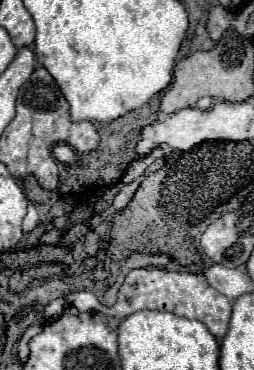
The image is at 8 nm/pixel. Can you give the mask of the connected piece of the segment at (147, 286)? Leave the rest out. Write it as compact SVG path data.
M131 269L119 287L117 301L113 307L107 307L105 313L111 317L125 319L127 315L141 311L141 309L153 309L153 311L171 311L179 317L197 319L205 323L209 333L219 341L225 337L229 321L231 321L231 301L223 297L217 289L213 289L207 279L199 273L183 273L183 271L167 271L167 269Z

